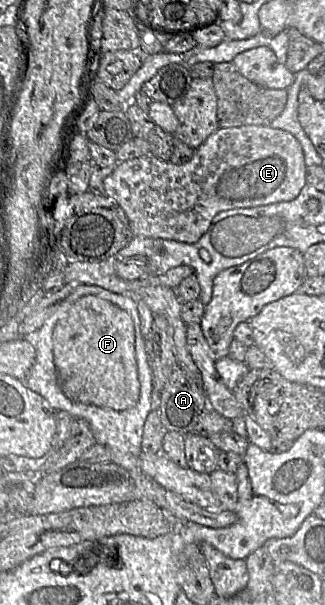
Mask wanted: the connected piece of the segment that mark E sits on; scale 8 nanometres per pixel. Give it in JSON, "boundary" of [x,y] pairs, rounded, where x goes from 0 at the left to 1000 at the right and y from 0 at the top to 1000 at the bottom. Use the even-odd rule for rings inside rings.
{"boundary":[[[754,207],[732,210],[674,212],[652,220],[631,235],[600,246],[591,263],[563,273],[535,273],[520,266],[502,266],[477,258],[455,256],[428,261],[366,268],[348,284],[323,296],[323,322],[348,327],[382,347],[412,390],[535,397],[575,403],[600,403],[637,383],[652,362],[677,350],[723,344],[769,344],[809,340],[852,334],[895,332],[908,329],[926,312],[942,306],[942,271],[929,243],[914,230],[865,213],[846,213],[812,207]]]}

